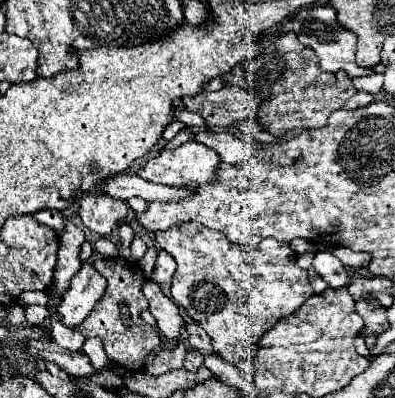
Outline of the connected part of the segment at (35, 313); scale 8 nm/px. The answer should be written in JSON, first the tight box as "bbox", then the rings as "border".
{"bbox":[25,306,49,324],"border":[[[27,306],[25,308],[25,320],[29,324],[43,324],[47,316],[49,316],[49,312],[45,306]]]}

